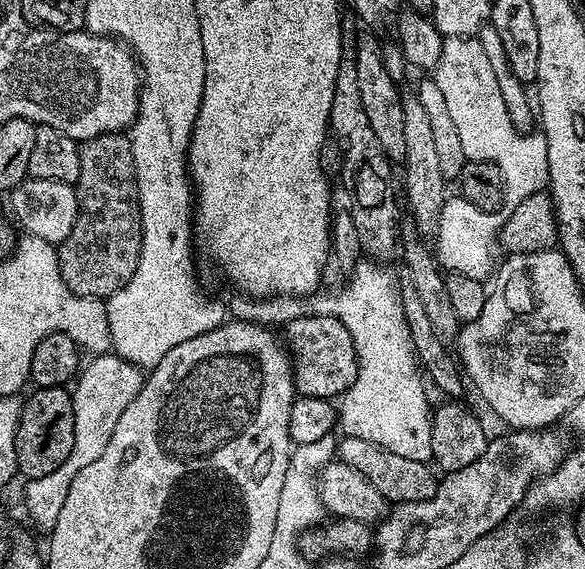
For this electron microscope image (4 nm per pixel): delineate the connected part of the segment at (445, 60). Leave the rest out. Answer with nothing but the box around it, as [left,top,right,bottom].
[432,36,548,205]

